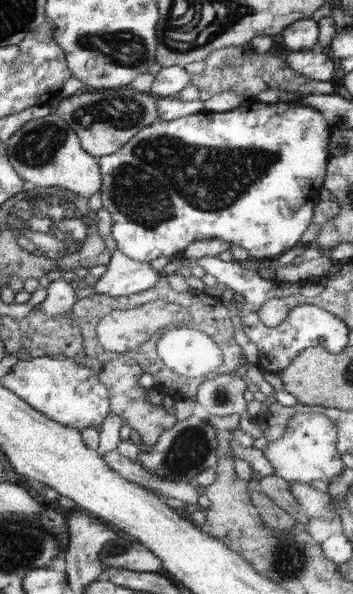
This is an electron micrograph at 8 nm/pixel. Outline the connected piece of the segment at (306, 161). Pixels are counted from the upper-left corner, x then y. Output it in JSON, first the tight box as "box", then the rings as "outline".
{"box":[100,100,334,263],"outline":[[[250,100],[232,112],[202,112],[192,116],[184,116],[178,120],[156,119],[152,125],[138,132],[128,144],[125,144],[119,152],[111,156],[102,157],[100,165],[102,175],[104,175],[104,184],[100,188],[104,207],[110,210],[114,217],[114,228],[112,238],[116,240],[117,248],[128,257],[139,260],[140,262],[152,262],[160,256],[179,256],[183,254],[192,243],[204,239],[220,239],[231,245],[236,244],[243,247],[251,256],[251,263],[255,259],[268,258],[268,256],[280,256],[286,250],[294,248],[301,244],[304,233],[310,228],[314,216],[316,203],[321,201],[321,191],[327,176],[327,168],[331,162],[330,136],[334,127],[326,120],[322,112],[310,105],[302,105],[295,101],[282,101],[277,103],[262,103]]]}

